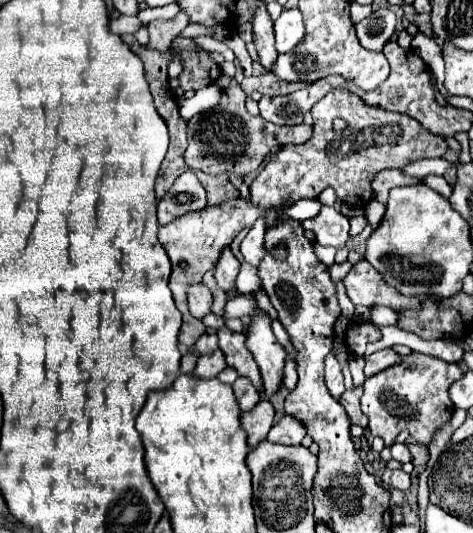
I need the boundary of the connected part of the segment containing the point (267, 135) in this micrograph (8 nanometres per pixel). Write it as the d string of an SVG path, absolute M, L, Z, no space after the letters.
M233 80L229 88L221 92L221 102L217 108L203 112L189 122L189 144L183 154L185 164L193 170L201 170L205 174L217 172L235 172L235 174L249 174L259 168L265 156L285 144L301 144L309 140L313 128L307 124L299 126L275 126L265 122L261 116L251 116L245 108L245 94L241 86Z

